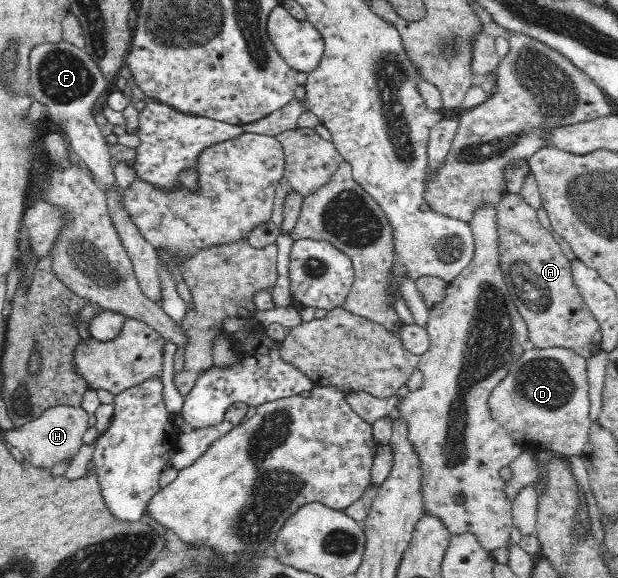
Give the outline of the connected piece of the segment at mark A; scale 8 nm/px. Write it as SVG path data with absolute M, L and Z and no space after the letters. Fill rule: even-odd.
M507 192L496 205L495 226L498 239L498 264L505 283L511 290L516 308L526 321L530 346L547 348L567 348L584 358L595 355L602 349L602 333L599 322L587 307L581 290L572 277L573 262L561 251L552 235L539 224L536 209L527 204L519 193Z

